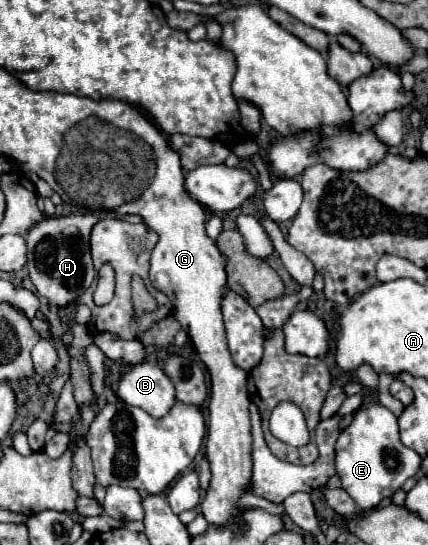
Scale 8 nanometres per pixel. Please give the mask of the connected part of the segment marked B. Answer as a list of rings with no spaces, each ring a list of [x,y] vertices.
[[[148,361],[122,373],[116,393],[124,403],[140,407],[156,419],[164,417],[176,403],[176,389],[172,389],[172,381],[168,381],[168,375],[158,365]]]

